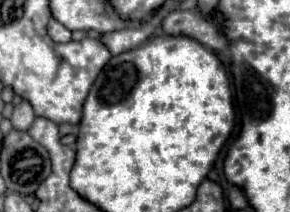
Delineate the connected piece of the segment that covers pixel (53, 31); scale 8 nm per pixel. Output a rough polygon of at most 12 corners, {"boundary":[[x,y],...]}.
{"boundary":[[50,18],[48,36],[54,42],[70,42],[72,32]]}

